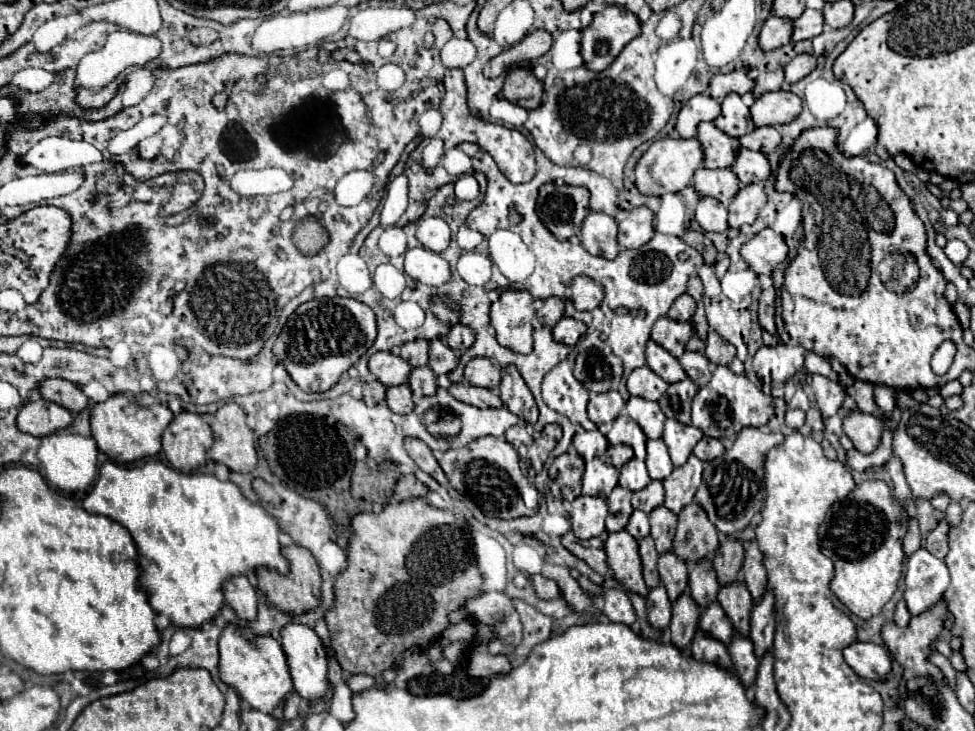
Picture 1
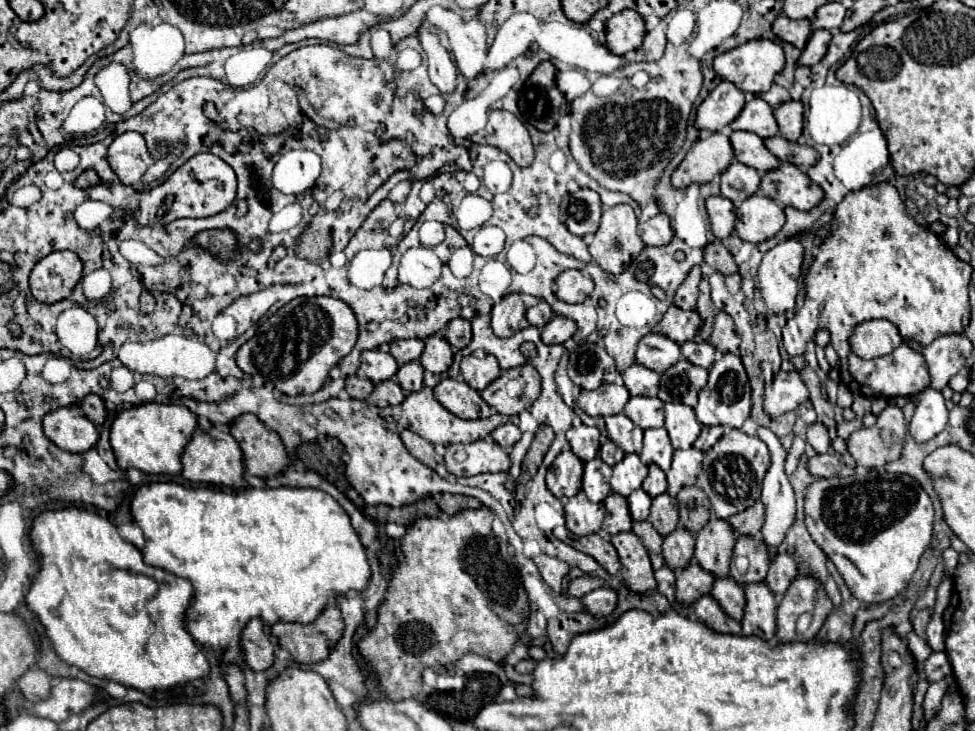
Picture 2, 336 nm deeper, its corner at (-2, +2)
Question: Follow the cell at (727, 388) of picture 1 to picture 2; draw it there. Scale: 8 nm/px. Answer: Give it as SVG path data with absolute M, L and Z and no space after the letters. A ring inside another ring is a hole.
M721 354L709 370L707 386L699 392L699 402L695 406L697 420L705 426L731 426L741 428L741 424L751 414L751 386L747 380L747 372L743 368L741 356L735 354Z

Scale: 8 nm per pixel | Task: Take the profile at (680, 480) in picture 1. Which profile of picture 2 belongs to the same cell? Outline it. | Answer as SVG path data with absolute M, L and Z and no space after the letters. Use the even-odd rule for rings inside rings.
M687 448L687 450L675 450L673 452L673 462L667 472L667 482L669 482L669 496L677 496L677 492L683 486L695 484L695 478L699 474L703 462L703 452L697 448Z

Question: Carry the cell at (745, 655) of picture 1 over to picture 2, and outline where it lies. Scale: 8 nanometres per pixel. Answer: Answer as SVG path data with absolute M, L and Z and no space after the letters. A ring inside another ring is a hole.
M763 582L745 586L747 606L743 616L743 636L759 636L767 642L775 640L777 598Z

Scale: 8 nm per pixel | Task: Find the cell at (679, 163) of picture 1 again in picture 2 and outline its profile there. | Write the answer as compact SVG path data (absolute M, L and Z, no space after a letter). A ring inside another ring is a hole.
M715 132L695 142L695 146L689 150L685 160L675 170L671 182L675 188L685 188L693 182L697 184L711 182L717 174L729 168L733 158L735 154L729 136Z

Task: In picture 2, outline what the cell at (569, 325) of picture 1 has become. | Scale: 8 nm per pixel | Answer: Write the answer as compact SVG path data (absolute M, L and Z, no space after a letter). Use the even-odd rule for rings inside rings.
M553 316L541 330L541 340L545 344L563 344L577 330L577 324L565 316Z

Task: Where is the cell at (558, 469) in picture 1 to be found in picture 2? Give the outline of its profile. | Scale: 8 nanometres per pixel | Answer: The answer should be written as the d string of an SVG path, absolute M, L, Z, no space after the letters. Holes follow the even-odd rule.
M561 452L551 468L547 470L547 488L557 496L575 496L581 488L581 476L583 476L583 462L571 452Z

